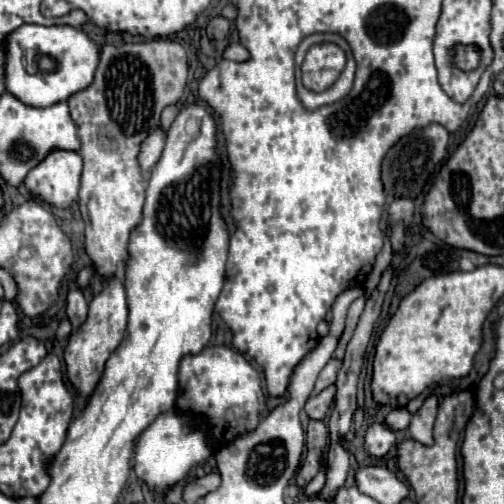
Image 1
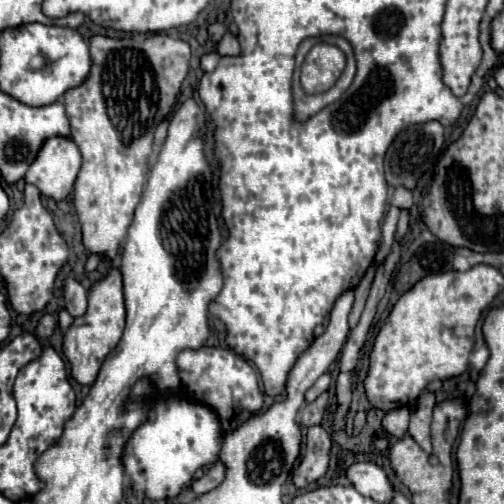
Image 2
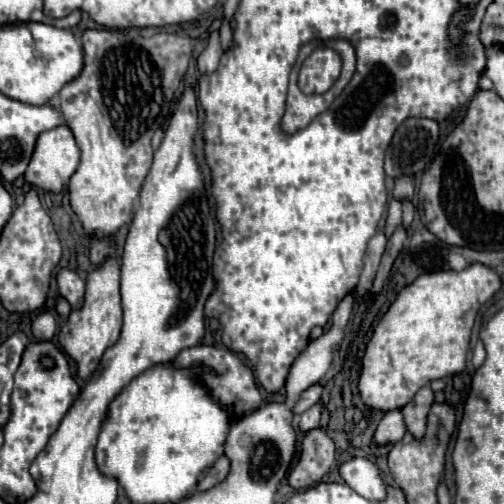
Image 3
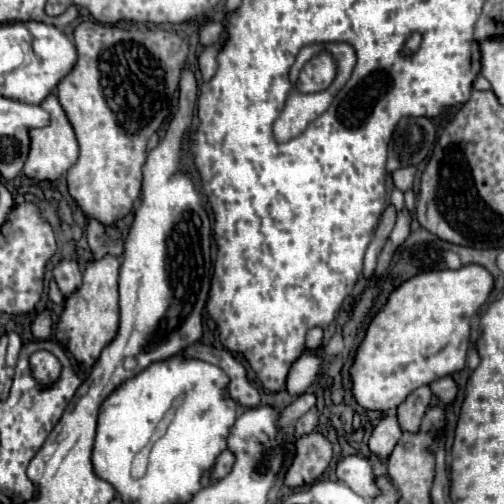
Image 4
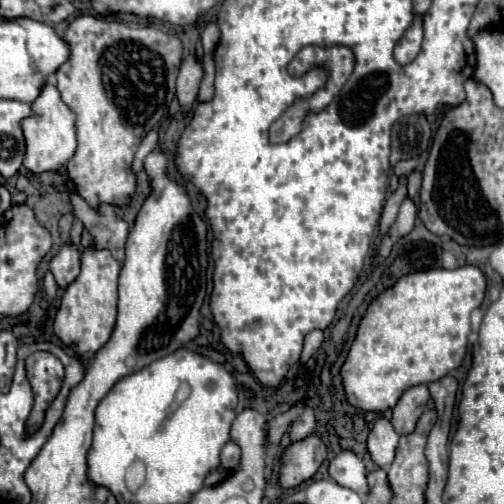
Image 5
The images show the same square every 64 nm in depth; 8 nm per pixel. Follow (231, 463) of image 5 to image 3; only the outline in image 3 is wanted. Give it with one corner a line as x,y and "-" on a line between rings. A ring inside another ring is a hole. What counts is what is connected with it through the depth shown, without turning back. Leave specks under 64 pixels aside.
220,456
220,458
216,460
216,464
214,464
214,466
208,470
208,474
204,476
204,480
200,480
198,490
208,490
208,488
212,488
212,486
220,484
220,482
226,478
228,468
230,468
228,458
226,458
226,456

